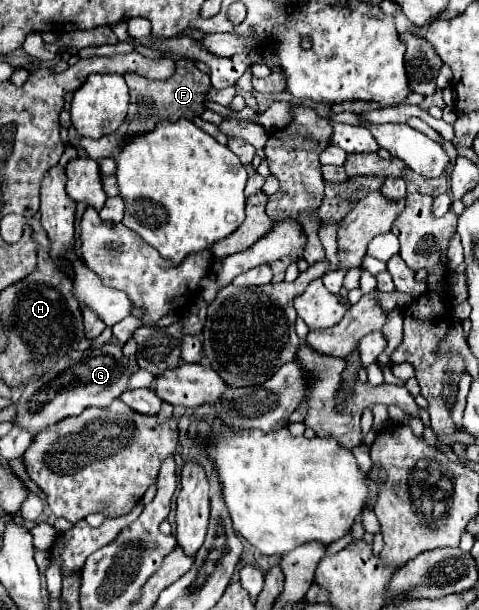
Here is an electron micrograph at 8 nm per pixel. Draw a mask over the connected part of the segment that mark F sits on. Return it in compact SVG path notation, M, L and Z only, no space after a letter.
M191 59L177 60L175 73L167 80L148 80L144 76L138 76L136 72L126 72L124 78L130 88L130 108L128 108L130 128L126 136L150 132L162 120L178 120L182 116L192 120L206 110L204 100L206 100L206 90L210 88L210 76L200 72Z

